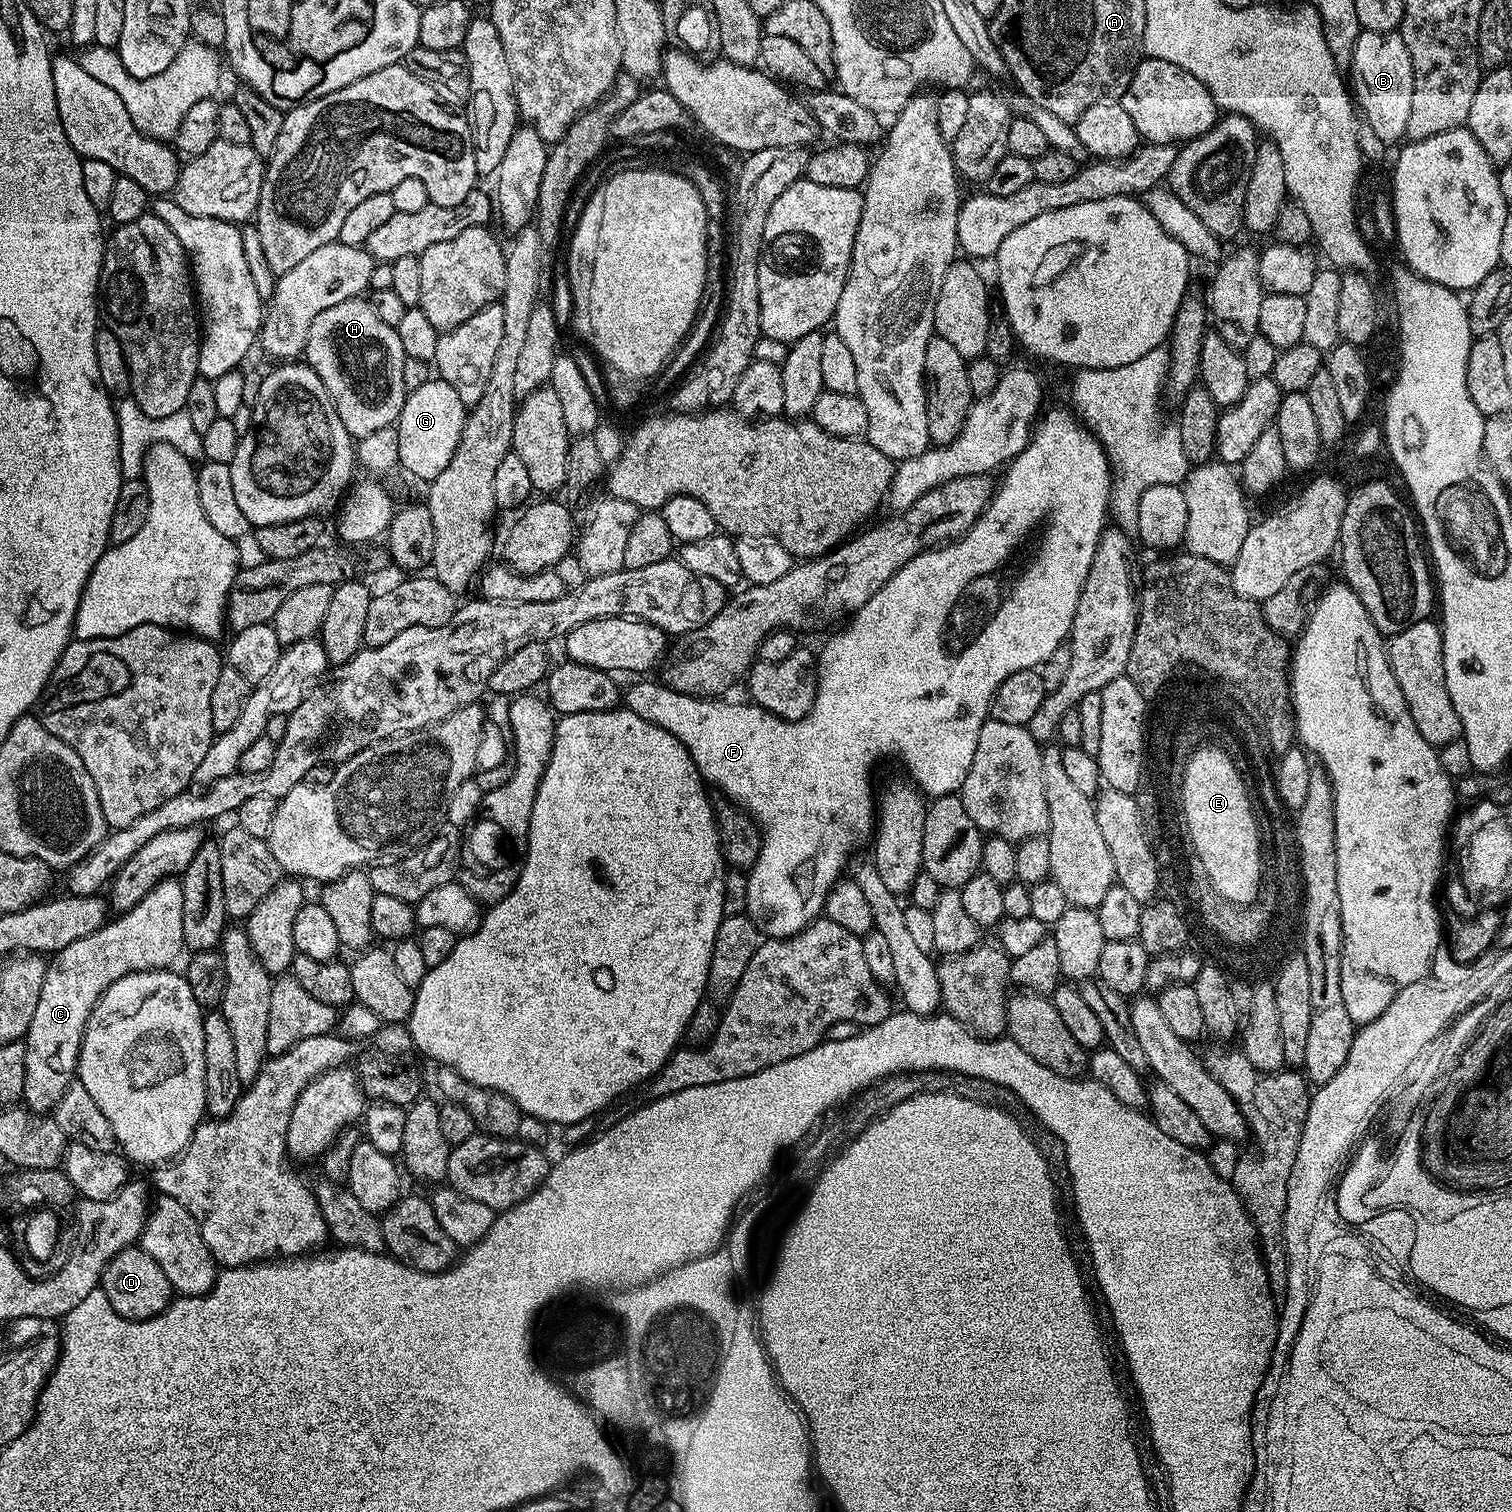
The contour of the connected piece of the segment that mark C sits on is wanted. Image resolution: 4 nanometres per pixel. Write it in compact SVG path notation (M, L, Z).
M167 878L153 885L152 891L146 893L128 912L109 919L94 934L86 934L86 938L78 938L78 942L70 942L70 946L54 953L47 961L48 969L42 978L42 994L38 994L38 1007L34 1010L34 1018L30 1018L28 1033L22 1041L26 1062L22 1100L33 1113L44 1114L55 1109L62 1094L74 1083L80 1062L80 1043L90 1014L95 1010L104 991L118 978L131 972L149 972L151 968L175 965L172 963L185 948L182 934L182 883L179 879Z

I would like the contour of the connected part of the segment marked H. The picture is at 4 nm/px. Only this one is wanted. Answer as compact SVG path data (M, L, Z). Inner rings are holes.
M353 298L322 310L310 326L302 356L322 378L342 426L353 438L395 425L406 395L402 382L406 357L395 328L378 319L367 299Z

